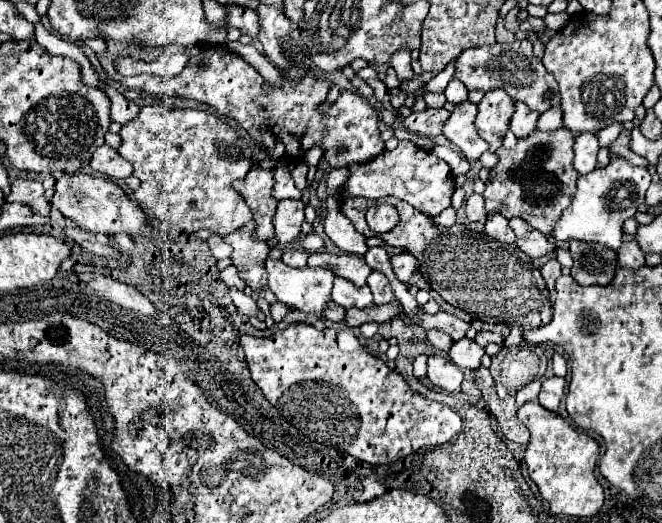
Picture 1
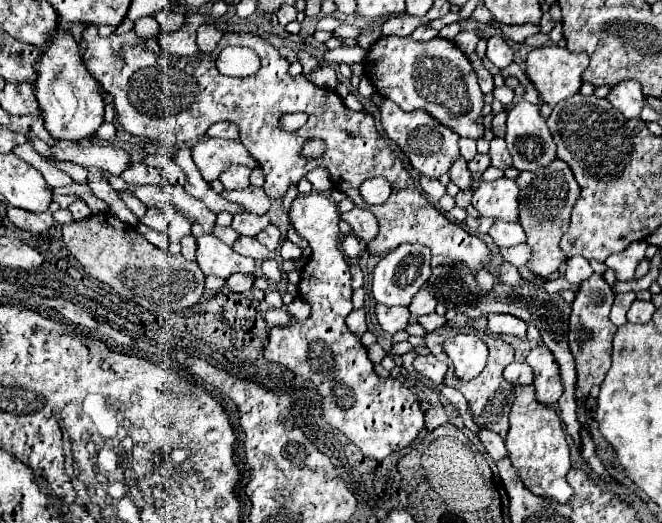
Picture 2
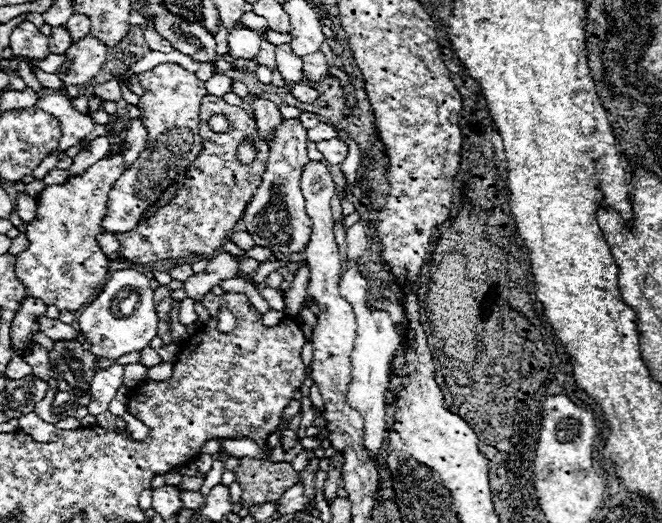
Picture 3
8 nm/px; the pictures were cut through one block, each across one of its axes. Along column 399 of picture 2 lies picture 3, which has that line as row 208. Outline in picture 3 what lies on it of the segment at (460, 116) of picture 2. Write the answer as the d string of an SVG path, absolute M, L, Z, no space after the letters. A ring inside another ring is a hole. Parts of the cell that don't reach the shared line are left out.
M108 154L92 164L86 174L58 186L46 186L40 192L36 218L26 228L30 246L16 258L16 272L26 288L26 296L68 312L76 312L94 300L108 280L108 258L96 244L96 234L102 232L100 222L106 214L108 192L122 176L122 170L122 156Z

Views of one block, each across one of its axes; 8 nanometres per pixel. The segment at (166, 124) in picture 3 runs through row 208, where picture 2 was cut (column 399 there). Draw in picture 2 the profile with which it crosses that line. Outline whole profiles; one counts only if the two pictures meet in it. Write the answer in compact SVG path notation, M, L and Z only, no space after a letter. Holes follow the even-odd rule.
M380 98L378 110L380 110L380 120L384 126L384 132L388 134L390 140L394 140L402 148L402 152L410 158L410 162L418 174L426 174L430 178L440 178L442 174L446 174L450 170L452 162L460 156L458 154L460 136L456 132L448 130L446 126L442 126L440 122L436 122L424 110L404 112L400 106L396 106L388 98Z

